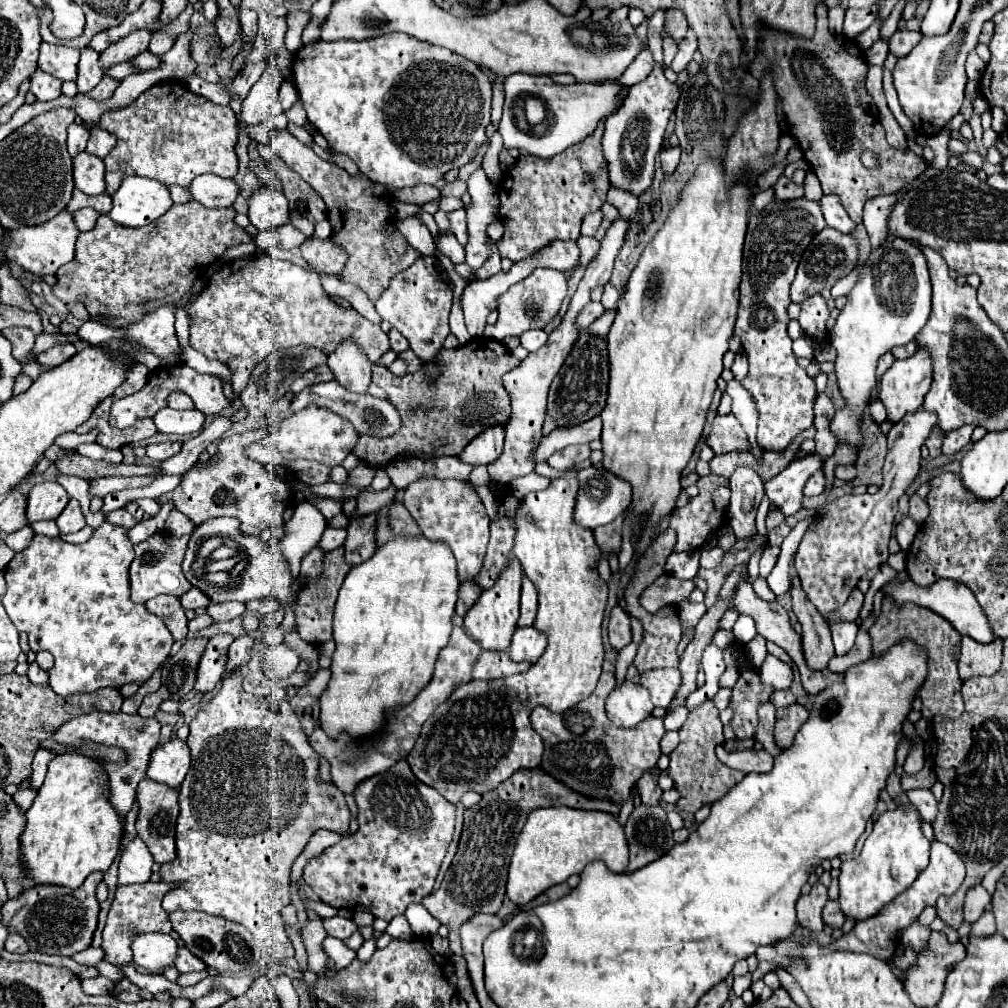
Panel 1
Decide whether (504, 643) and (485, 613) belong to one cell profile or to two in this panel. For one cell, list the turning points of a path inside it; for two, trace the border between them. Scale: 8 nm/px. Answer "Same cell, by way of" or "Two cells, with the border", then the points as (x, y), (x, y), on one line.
Same cell, by way of (501, 636), (482, 621)

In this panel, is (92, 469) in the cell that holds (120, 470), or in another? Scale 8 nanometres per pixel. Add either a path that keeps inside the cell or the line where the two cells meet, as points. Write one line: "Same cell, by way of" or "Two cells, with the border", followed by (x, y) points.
Same cell, by way of (106, 470)

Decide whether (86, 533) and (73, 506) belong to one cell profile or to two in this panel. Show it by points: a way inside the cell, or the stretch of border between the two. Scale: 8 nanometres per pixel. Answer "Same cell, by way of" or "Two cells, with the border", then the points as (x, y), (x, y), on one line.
Two cells, with the border (61, 534), (77, 533), (78, 531), (80, 531), (80, 529), (83, 529), (87, 524)

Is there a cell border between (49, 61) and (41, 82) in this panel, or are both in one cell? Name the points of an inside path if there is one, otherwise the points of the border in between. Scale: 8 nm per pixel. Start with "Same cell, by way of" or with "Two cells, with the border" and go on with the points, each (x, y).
Two cells, with the border (39, 68), (42, 69), (42, 71), (45, 71), (46, 73), (50, 73), (51, 76), (57, 77), (60, 81), (63, 82)

